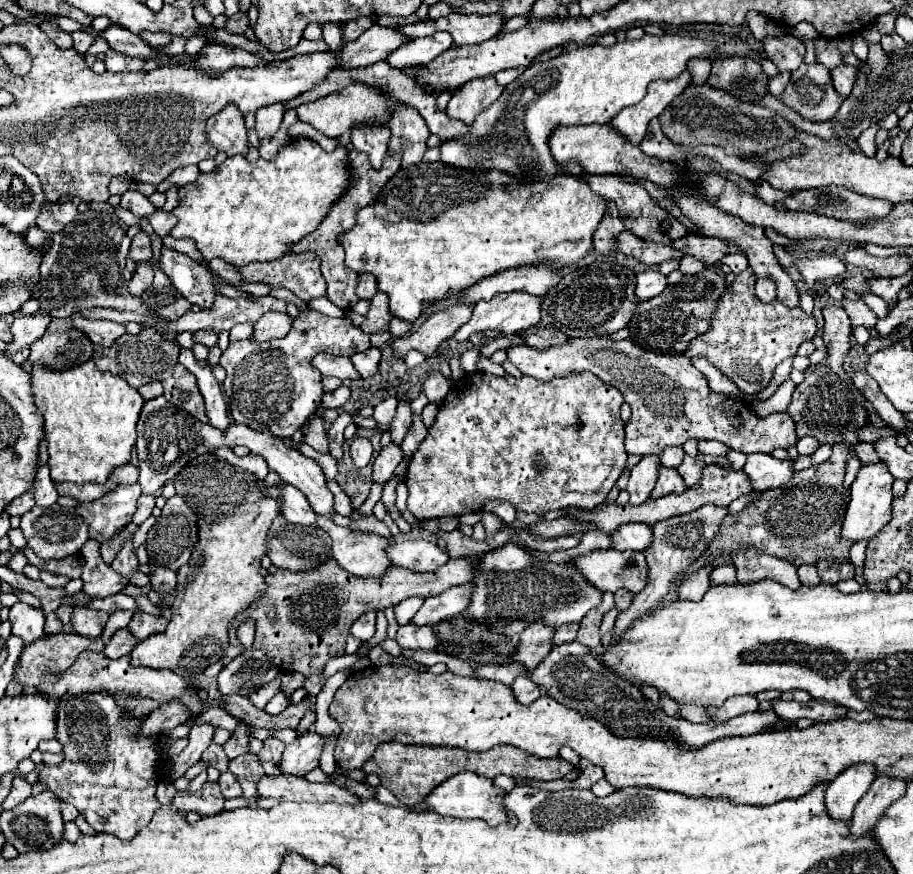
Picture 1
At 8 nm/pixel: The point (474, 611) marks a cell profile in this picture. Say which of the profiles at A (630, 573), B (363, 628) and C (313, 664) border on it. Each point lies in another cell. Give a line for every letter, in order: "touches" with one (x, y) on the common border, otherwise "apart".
A: touches (586, 577)
B: apart
C: touches (472, 570)

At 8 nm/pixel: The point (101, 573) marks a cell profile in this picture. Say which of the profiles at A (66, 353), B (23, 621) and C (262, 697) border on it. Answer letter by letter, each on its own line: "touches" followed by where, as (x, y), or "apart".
A: apart
B: apart
C: apart

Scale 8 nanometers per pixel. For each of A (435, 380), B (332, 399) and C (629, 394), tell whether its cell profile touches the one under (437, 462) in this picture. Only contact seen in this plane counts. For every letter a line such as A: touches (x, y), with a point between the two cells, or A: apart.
A: touches (446, 395)
B: apart
C: touches (580, 373)

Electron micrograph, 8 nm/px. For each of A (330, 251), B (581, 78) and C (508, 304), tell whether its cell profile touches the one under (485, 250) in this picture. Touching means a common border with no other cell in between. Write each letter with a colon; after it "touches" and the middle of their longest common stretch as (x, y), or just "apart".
A: touches (355, 222)
B: touches (479, 168)
C: apart

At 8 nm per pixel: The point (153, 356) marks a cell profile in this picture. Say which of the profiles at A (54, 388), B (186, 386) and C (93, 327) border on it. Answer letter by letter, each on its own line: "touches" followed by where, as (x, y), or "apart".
A: touches (113, 375)
B: touches (171, 372)
C: touches (111, 344)

